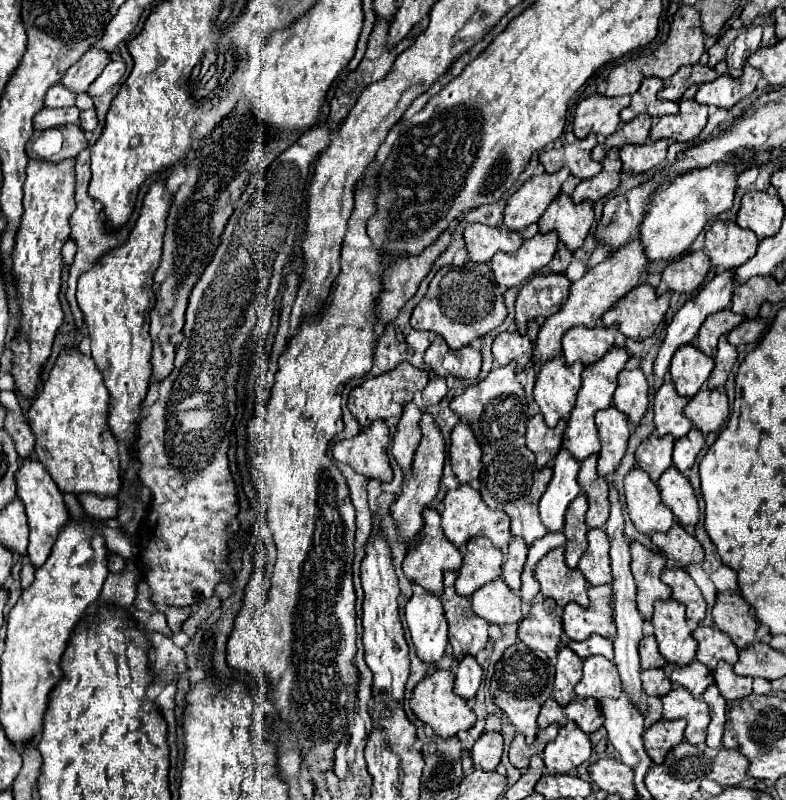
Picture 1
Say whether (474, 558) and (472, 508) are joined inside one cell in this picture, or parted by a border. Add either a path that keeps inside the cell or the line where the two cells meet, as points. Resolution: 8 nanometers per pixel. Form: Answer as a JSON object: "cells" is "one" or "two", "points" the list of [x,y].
{"cells":"two","points":[[463,550],[472,538],[484,537],[492,541],[492,544],[502,551]]}

